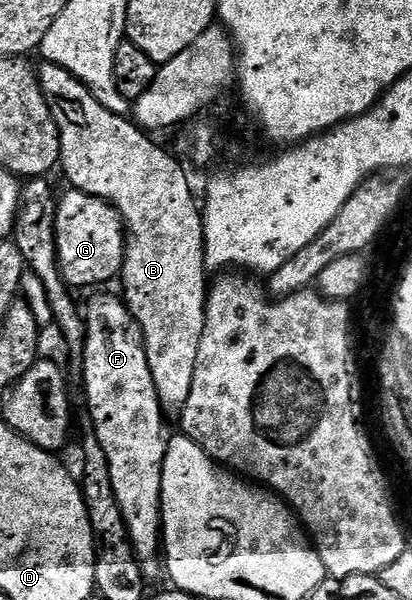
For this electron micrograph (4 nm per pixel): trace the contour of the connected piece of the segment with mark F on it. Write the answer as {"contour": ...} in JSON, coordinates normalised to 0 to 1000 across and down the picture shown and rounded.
{"contour":[[[240,485],[231,497],[206,508],[206,530],[211,545],[211,573],[204,578],[204,622],[201,637],[197,640],[199,652],[211,653],[211,672],[206,682],[221,688],[226,707],[233,713],[235,732],[243,733],[245,745],[252,747],[255,760],[265,768],[265,787],[272,792],[274,818],[282,822],[284,838],[294,848],[294,858],[301,860],[301,870],[311,878],[311,895],[328,915],[328,930],[342,938],[357,935],[388,933],[391,928],[391,890],[396,885],[396,848],[386,843],[391,832],[391,792],[396,790],[396,767],[405,757],[408,730],[396,728],[396,695],[400,697],[400,683],[386,673],[386,660],[381,658],[381,645],[371,638],[371,618],[362,618],[362,598],[352,592],[352,572],[347,570],[347,553],[342,545],[330,538],[328,527],[318,523],[318,517],[308,513],[308,503],[296,493],[267,495],[265,490],[250,488],[260,485]]]}

